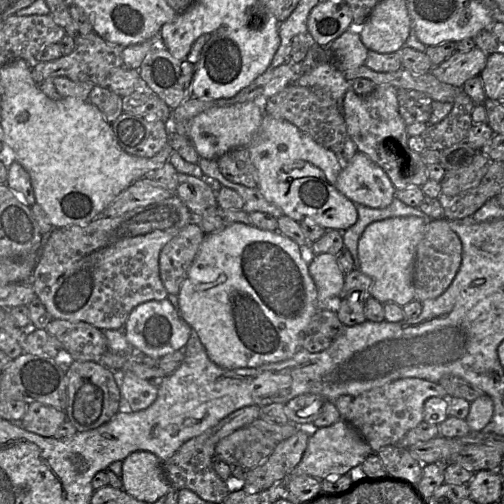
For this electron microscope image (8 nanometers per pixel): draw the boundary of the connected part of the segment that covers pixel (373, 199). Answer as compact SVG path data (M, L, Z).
M357 152L347 163L337 178L337 189L354 203L373 208L388 207L396 195L396 189L384 170L376 165L367 155Z

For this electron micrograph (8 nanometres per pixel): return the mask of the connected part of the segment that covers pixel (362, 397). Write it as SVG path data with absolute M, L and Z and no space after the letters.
M403 378L368 390L353 398L347 420L369 444L373 453L396 445L405 434L423 420L424 404L431 397L446 397L438 383L420 378Z

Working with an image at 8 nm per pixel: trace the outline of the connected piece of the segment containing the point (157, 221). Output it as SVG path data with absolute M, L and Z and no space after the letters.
M175 193L165 200L152 203L147 206L138 207L120 216L108 217L103 214L99 217L96 217L86 225L72 225L62 228L53 228L49 234L43 236L43 243L32 275L30 279L24 283L30 283L32 285L36 294L36 298L42 302L49 314L54 319L83 321L93 325L100 330L123 328L129 314L136 306L146 301L163 300L167 298L168 293L161 281L159 272L160 251L166 245L166 243L168 243L181 230L183 230L193 219L195 218L192 212Z

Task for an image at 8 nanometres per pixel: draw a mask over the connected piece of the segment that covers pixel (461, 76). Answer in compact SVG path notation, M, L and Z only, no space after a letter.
M478 47L468 52L457 50L449 59L434 66L431 73L441 82L461 88L468 79L480 75L488 55Z

